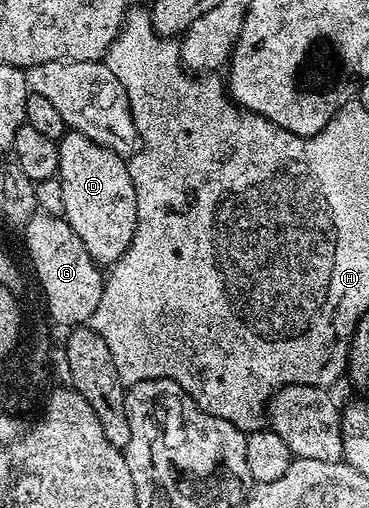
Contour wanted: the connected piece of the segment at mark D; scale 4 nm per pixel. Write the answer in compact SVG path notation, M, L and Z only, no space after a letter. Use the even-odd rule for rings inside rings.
M68 132L58 139L61 192L65 196L63 217L81 236L89 256L100 267L110 267L127 251L137 228L137 192L124 155L113 152L89 136Z

